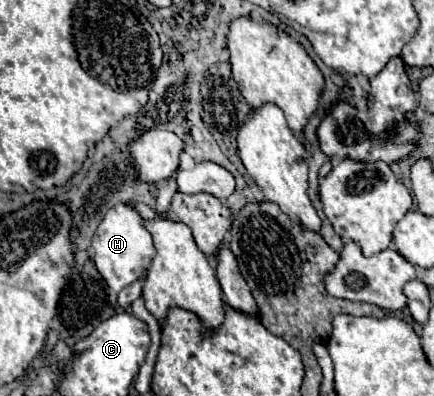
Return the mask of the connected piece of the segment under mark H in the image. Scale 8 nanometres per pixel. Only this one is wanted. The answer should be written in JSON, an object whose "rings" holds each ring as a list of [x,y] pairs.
{"rings":[[[116,204],[114,208],[110,208],[92,238],[92,258],[98,272],[108,284],[108,300],[112,306],[116,306],[118,292],[124,286],[148,274],[154,256],[156,256],[156,248],[152,244],[152,236],[144,228],[144,218],[136,212],[134,204]]]}

